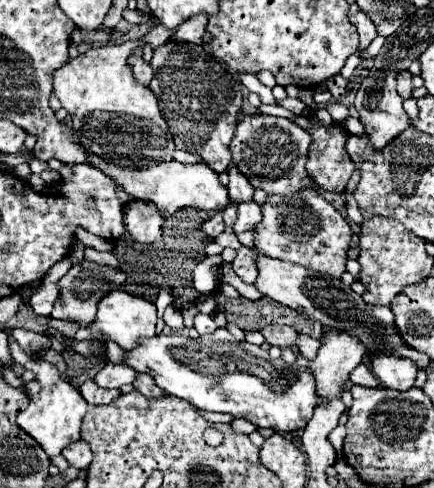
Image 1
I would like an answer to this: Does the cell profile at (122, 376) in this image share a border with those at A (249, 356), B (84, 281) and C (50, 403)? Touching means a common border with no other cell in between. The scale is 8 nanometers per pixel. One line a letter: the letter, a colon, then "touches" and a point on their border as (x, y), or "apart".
A: touches (130, 367)
B: apart
C: apart

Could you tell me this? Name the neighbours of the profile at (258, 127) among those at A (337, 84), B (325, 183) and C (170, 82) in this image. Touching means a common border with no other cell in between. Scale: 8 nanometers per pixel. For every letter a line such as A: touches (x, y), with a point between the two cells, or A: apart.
A: apart
B: touches (307, 159)
C: touches (229, 143)

